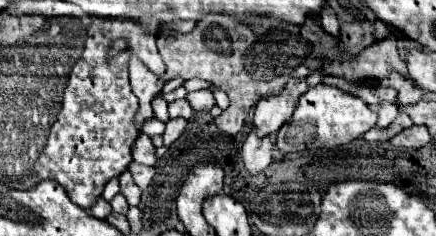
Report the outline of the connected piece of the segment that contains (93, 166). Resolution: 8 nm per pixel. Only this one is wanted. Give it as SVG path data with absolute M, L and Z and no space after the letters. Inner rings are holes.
M94 18L86 32L83 54L75 58L75 66L71 66L71 74L63 82L63 102L59 102L59 110L51 116L51 130L43 138L43 150L39 150L35 166L31 166L31 174L23 178L23 186L29 190L41 180L55 180L77 206L89 210L101 196L105 182L125 172L133 160L131 146L139 136L133 118L139 106L129 86L129 56L139 56L159 76L163 76L165 64L155 46L155 34L145 32L135 20ZM119 38L127 40L129 48L109 60L111 42Z

